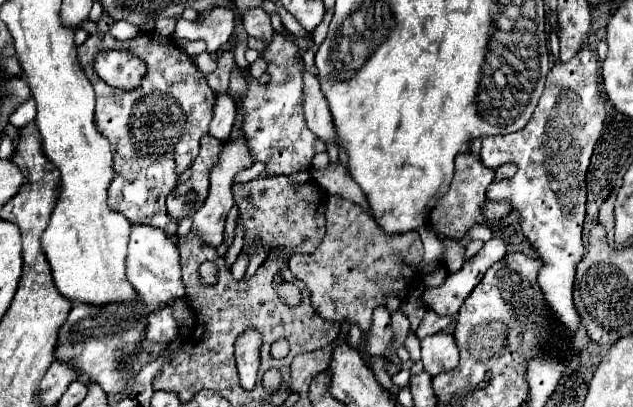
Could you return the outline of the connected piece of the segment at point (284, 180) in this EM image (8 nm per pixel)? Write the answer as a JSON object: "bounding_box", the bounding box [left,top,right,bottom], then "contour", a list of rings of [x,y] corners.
{"bounding_box":[233,175,327,259],"contour":[[[285,175],[257,177],[243,185],[235,183],[233,197],[239,209],[237,225],[243,227],[243,251],[247,251],[247,247],[251,247],[257,239],[251,253],[247,253],[249,257],[255,257],[261,249],[267,249],[267,253],[279,251],[283,259],[297,253],[313,253],[325,237],[327,197],[323,197],[323,191],[313,181],[297,185]]]}

